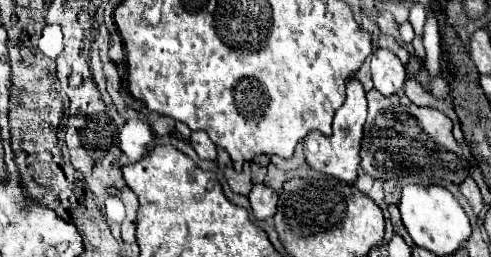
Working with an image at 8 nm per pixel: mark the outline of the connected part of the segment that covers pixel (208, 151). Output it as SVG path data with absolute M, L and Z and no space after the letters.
M194 132L192 138L190 138L190 144L192 144L192 148L196 150L196 154L198 154L202 160L216 160L216 146L214 146L212 140L208 138L208 134L204 134L204 132Z

